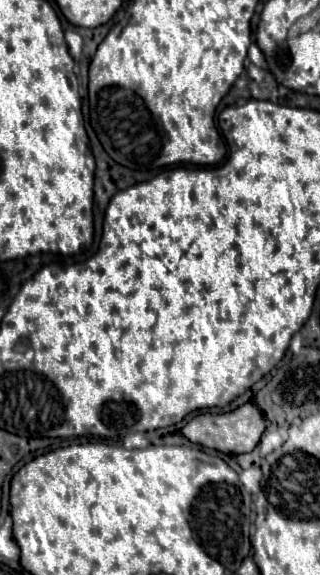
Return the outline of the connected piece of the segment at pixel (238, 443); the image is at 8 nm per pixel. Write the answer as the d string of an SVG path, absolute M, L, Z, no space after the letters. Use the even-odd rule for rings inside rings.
M245 403L239 409L223 413L223 415L197 415L181 429L181 433L191 443L199 443L207 449L215 449L215 451L231 453L231 455L251 453L257 447L263 431L265 431L265 417L255 403Z

